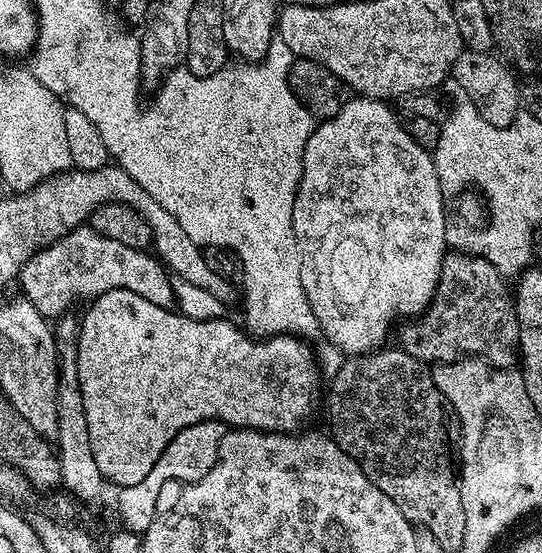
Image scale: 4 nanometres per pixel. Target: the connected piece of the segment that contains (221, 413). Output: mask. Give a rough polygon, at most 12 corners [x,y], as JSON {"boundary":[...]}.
{"boundary":[[130,289],[87,304],[98,469],[138,485],[190,425],[296,433],[318,368]]}

